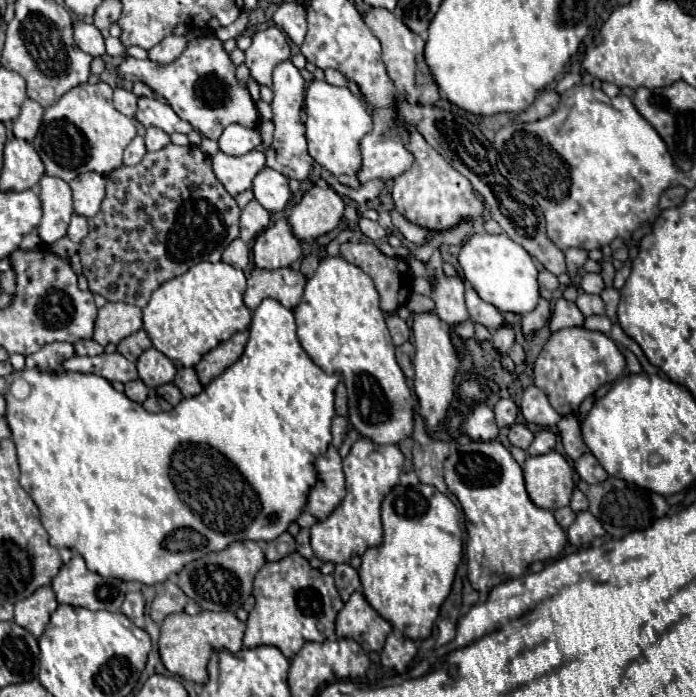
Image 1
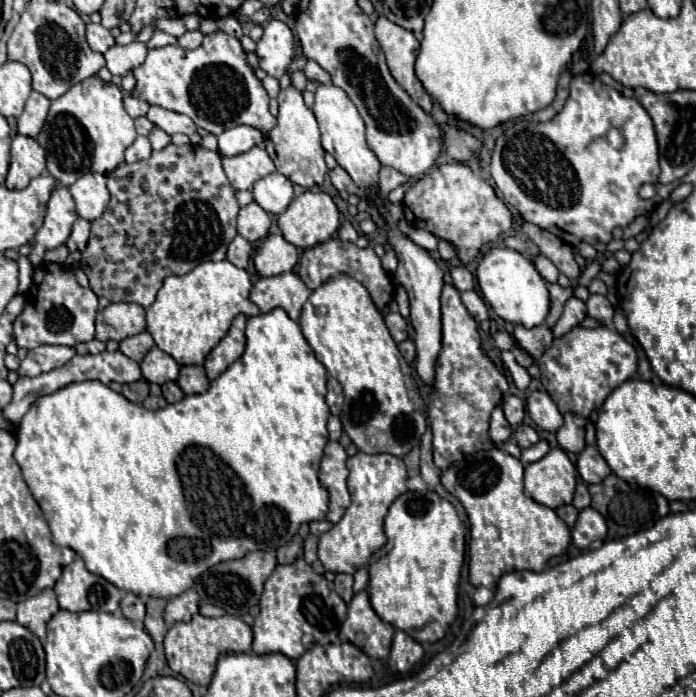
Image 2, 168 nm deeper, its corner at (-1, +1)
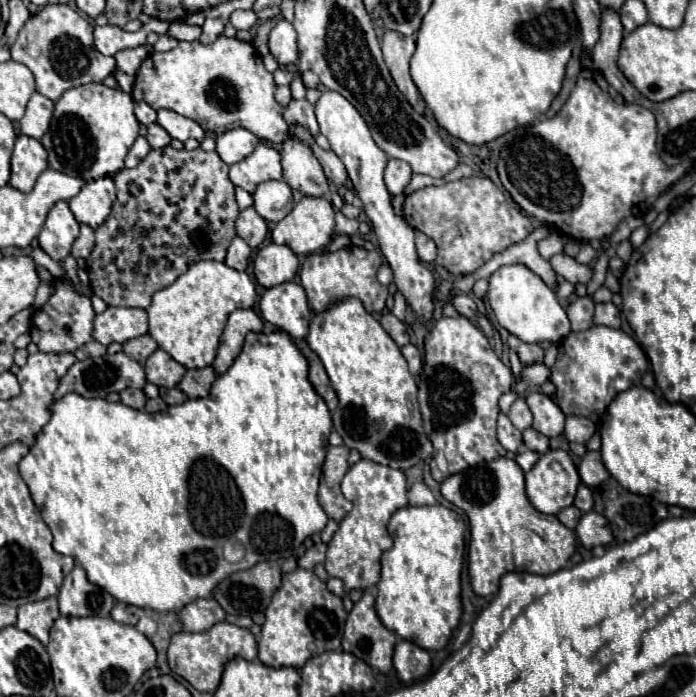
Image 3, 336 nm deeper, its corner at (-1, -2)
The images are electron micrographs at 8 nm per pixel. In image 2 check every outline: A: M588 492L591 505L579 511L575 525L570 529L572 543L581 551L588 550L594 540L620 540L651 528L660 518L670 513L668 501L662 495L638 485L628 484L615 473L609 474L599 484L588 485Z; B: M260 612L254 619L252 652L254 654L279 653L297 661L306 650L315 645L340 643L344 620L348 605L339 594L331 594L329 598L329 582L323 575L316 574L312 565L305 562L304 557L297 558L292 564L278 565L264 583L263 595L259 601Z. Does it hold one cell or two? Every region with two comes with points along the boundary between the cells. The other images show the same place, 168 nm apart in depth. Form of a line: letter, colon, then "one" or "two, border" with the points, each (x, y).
A: two, border (589, 507), (593, 507), (602, 515), (606, 523), (608, 537)
B: one

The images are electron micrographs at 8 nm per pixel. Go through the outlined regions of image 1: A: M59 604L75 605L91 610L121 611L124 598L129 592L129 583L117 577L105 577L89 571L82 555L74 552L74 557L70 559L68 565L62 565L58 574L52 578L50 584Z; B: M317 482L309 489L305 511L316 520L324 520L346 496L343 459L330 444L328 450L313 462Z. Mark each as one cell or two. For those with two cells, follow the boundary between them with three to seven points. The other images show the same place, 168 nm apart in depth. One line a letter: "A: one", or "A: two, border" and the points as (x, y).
A: one
B: one

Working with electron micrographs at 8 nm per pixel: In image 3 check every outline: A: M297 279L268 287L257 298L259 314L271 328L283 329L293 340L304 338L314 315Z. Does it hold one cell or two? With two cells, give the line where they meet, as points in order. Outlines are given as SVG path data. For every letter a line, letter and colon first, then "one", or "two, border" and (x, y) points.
A: one

